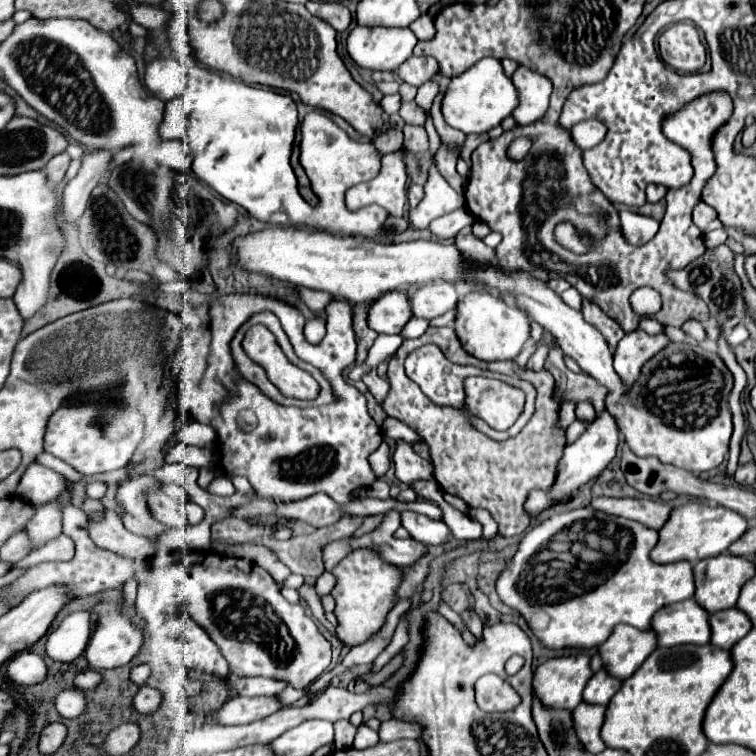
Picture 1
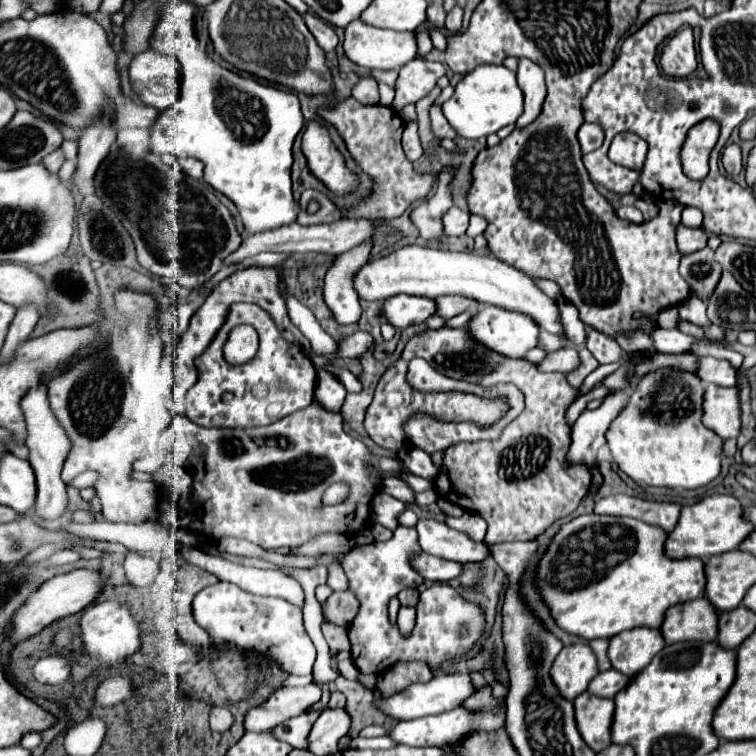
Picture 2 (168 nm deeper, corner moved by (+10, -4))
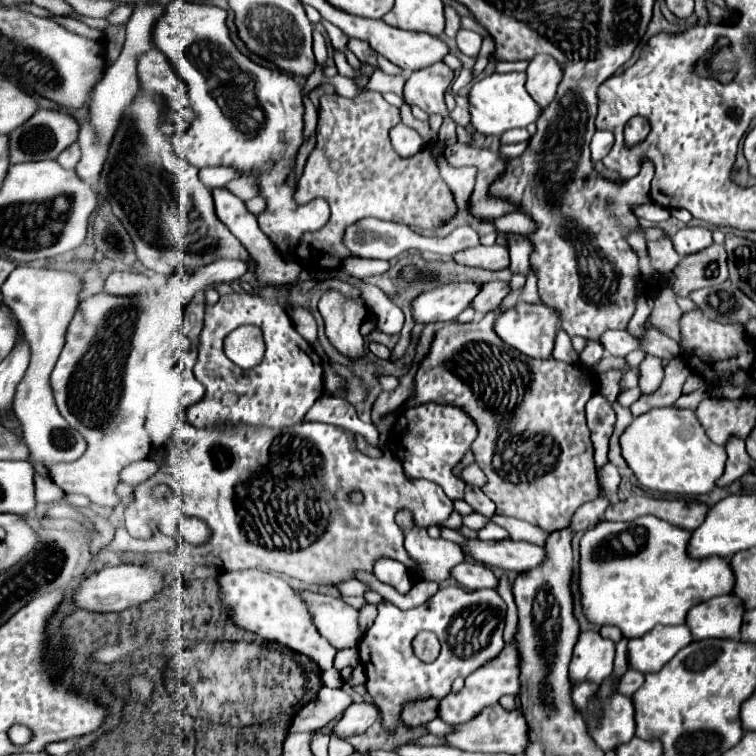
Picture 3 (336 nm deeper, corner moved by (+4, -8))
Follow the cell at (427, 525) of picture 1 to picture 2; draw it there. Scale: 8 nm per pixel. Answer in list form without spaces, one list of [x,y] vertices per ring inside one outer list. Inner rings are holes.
[[[418,520],[418,544],[424,552],[456,562],[480,562],[488,556],[484,542],[472,542],[466,534],[436,520]]]

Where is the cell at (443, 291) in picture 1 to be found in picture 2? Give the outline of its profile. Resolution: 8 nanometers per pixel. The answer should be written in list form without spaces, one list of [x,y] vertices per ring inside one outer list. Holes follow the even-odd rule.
[[[438,296],[436,300],[436,316],[440,318],[452,318],[464,310],[474,308],[474,300],[464,298],[464,296]]]

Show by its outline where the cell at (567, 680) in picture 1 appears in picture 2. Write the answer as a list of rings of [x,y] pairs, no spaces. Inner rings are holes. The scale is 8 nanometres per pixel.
[[[586,644],[562,648],[552,664],[552,682],[566,700],[574,700],[588,688],[588,682],[598,674],[596,656]]]

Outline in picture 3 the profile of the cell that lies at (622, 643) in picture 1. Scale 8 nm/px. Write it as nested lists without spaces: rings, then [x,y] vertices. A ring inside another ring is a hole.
[[[686,626],[654,628],[646,636],[628,642],[628,666],[642,674],[658,672],[690,642],[692,632]]]

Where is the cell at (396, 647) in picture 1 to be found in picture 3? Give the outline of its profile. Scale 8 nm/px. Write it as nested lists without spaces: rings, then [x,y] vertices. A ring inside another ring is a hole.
[[[384,558],[382,562],[378,560],[374,564],[374,574],[378,580],[396,588],[400,594],[406,594],[414,586],[408,568],[404,564],[398,564],[396,560],[390,560],[390,558]]]

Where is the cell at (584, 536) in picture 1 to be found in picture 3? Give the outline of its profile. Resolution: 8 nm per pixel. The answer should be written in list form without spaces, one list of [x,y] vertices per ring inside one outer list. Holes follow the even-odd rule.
[[[642,516],[634,522],[600,522],[590,528],[580,540],[580,590],[584,614],[590,622],[604,626],[616,624],[626,638],[638,638],[650,632],[654,626],[684,624],[688,610],[694,604],[706,602],[720,594],[732,594],[734,572],[730,558],[710,556],[704,560],[688,556],[690,532],[656,516]]]

